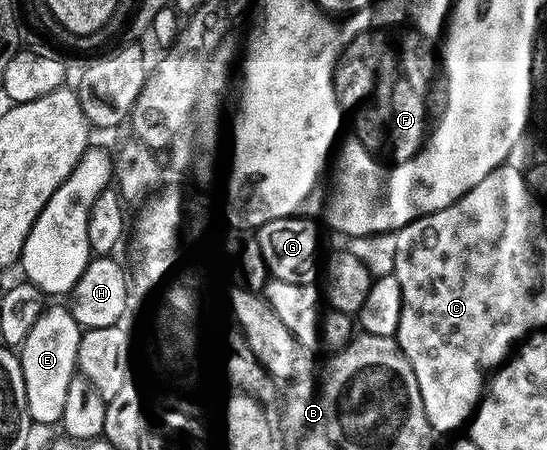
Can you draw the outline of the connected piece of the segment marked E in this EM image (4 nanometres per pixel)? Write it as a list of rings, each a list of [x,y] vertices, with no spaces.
[[[47,306],[40,313],[40,317],[36,317],[36,323],[24,337],[20,358],[26,394],[26,411],[30,415],[31,424],[61,424],[64,396],[68,393],[68,381],[76,377],[78,345],[82,332],[83,328],[79,327],[78,322],[65,306]]]

